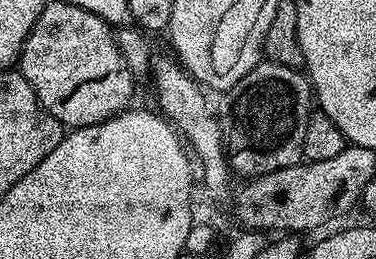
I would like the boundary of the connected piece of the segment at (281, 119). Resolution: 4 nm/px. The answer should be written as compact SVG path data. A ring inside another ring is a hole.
M267 59L255 65L234 87L223 94L224 102L218 105L220 144L224 146L228 166L233 174L244 179L261 177L282 167L301 164L306 143L306 127L314 112L312 82L301 70L291 69L282 63Z

